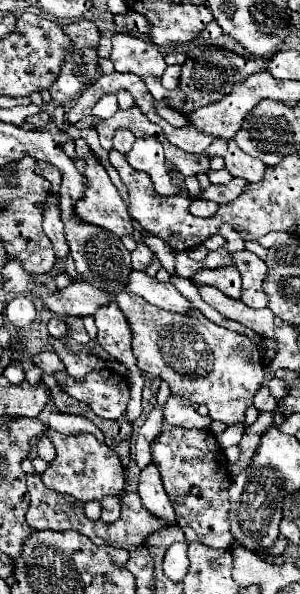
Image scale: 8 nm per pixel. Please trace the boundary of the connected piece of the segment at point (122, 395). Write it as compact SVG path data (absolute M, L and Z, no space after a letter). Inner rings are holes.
M101 368L91 372L85 382L75 382L67 372L57 374L59 384L75 400L85 402L97 416L117 420L131 398L131 388L125 376L111 368Z

